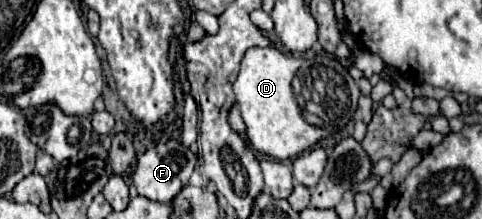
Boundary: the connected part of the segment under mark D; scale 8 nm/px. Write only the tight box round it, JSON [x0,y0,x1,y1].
[234,48,326,160]

